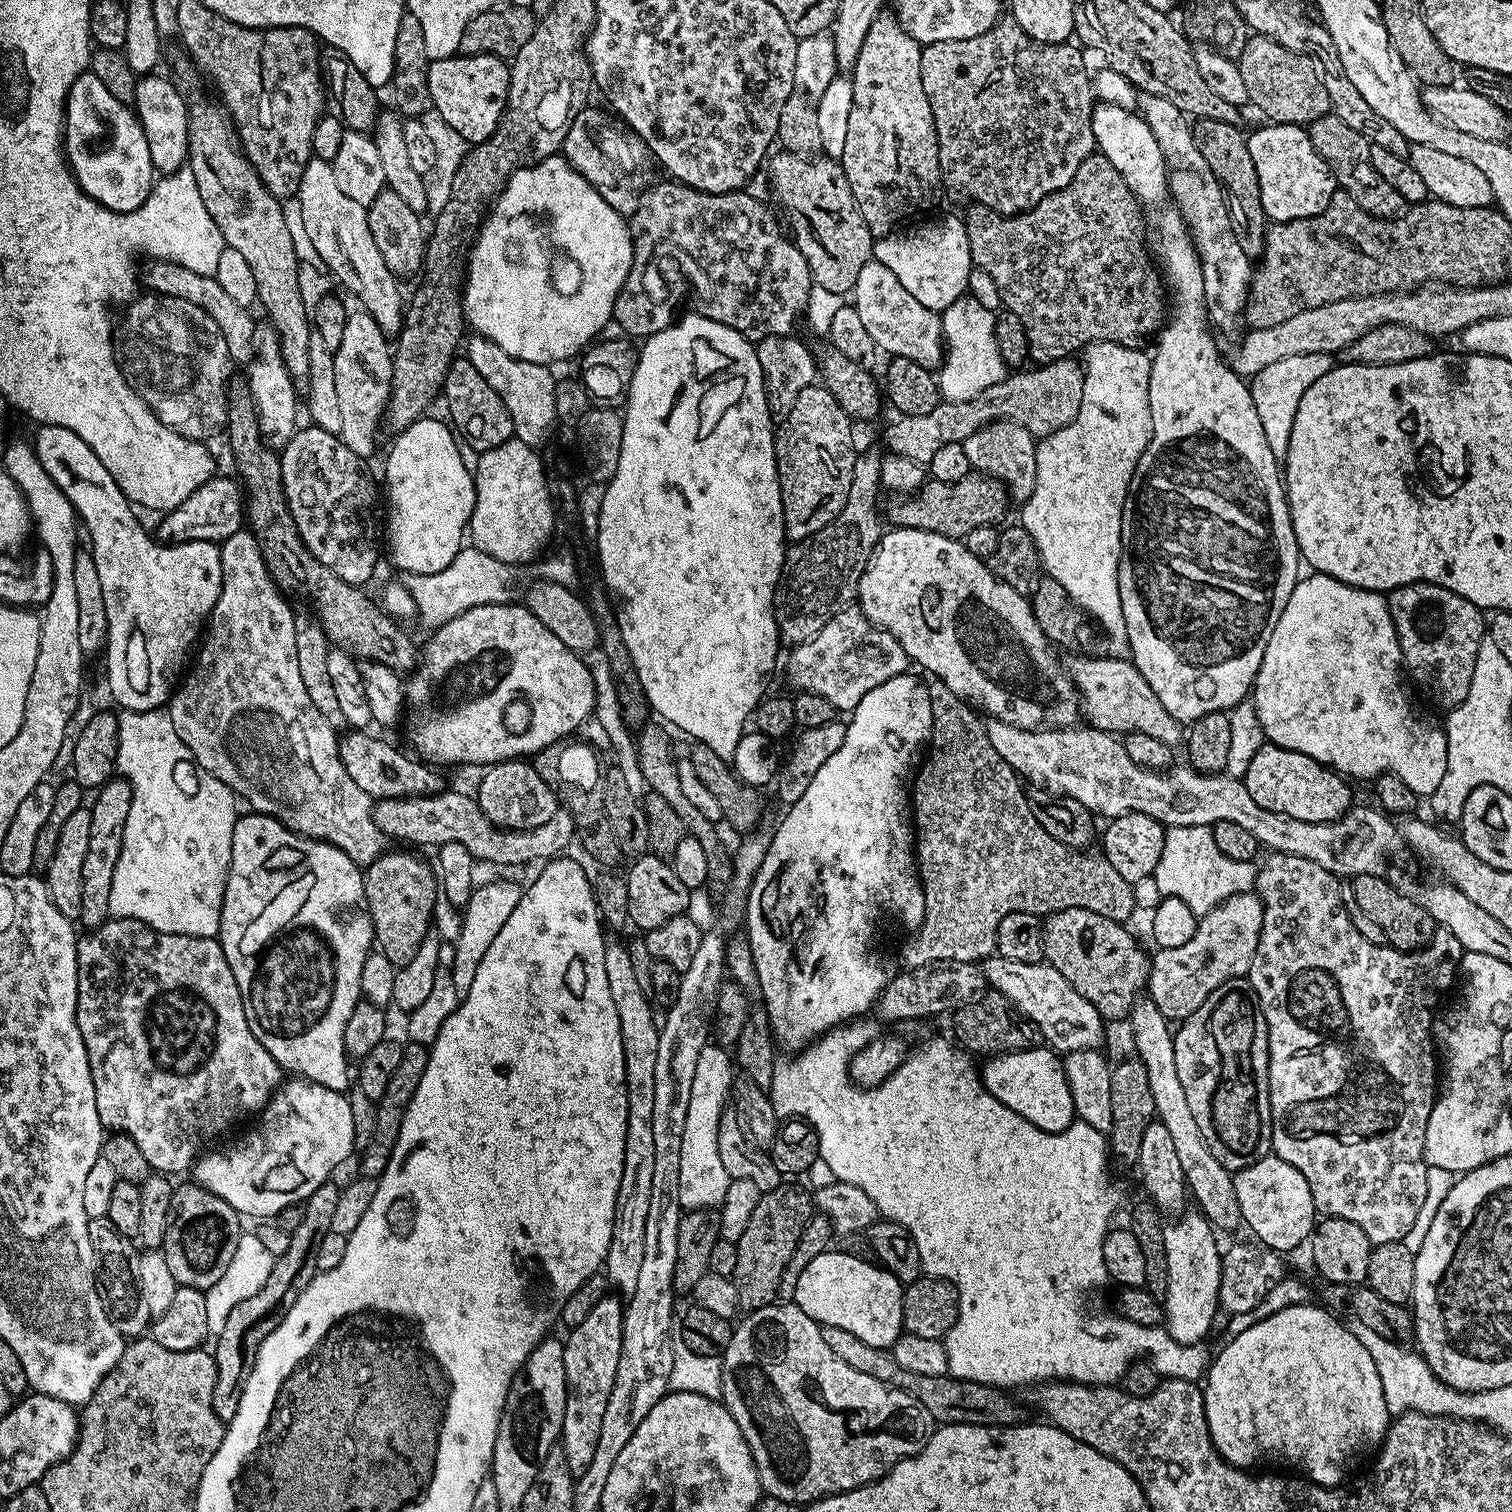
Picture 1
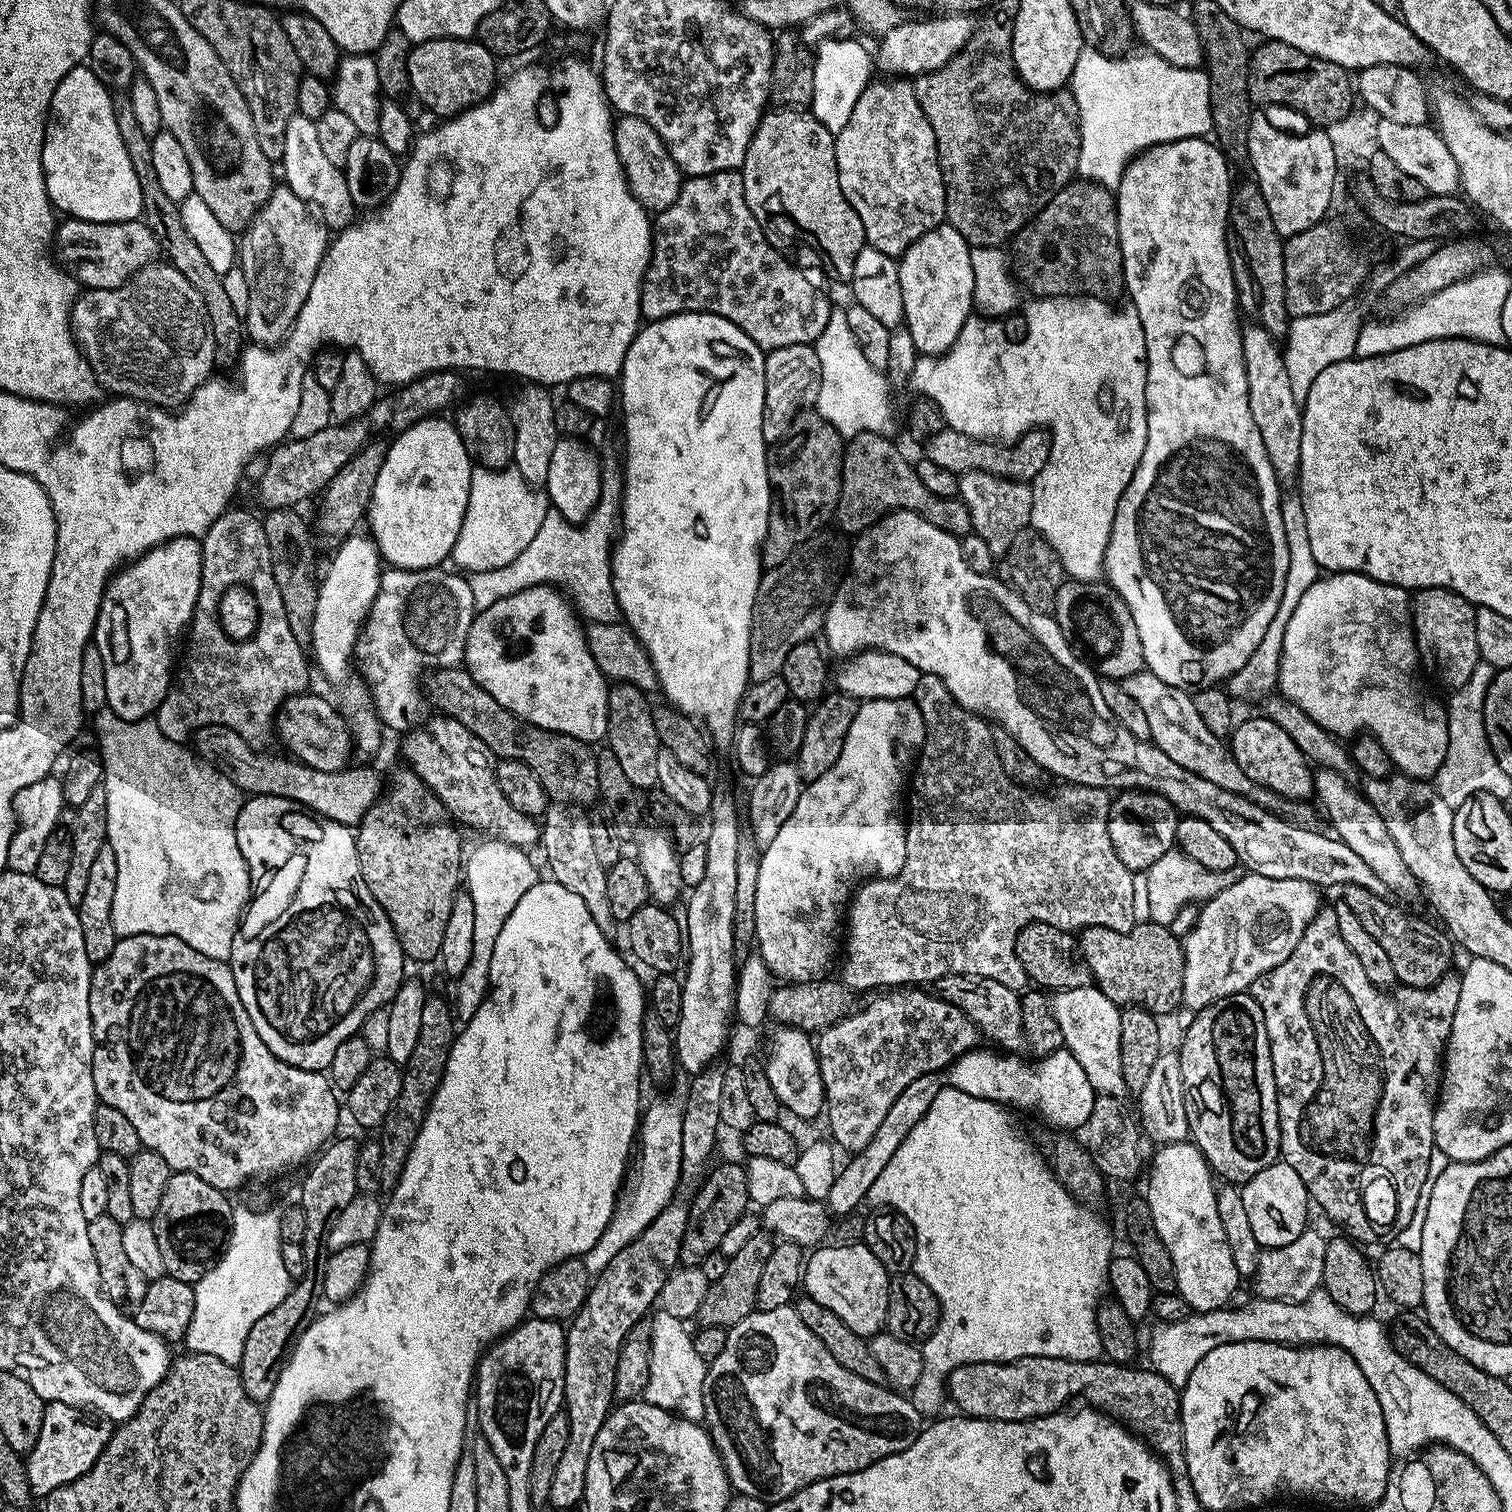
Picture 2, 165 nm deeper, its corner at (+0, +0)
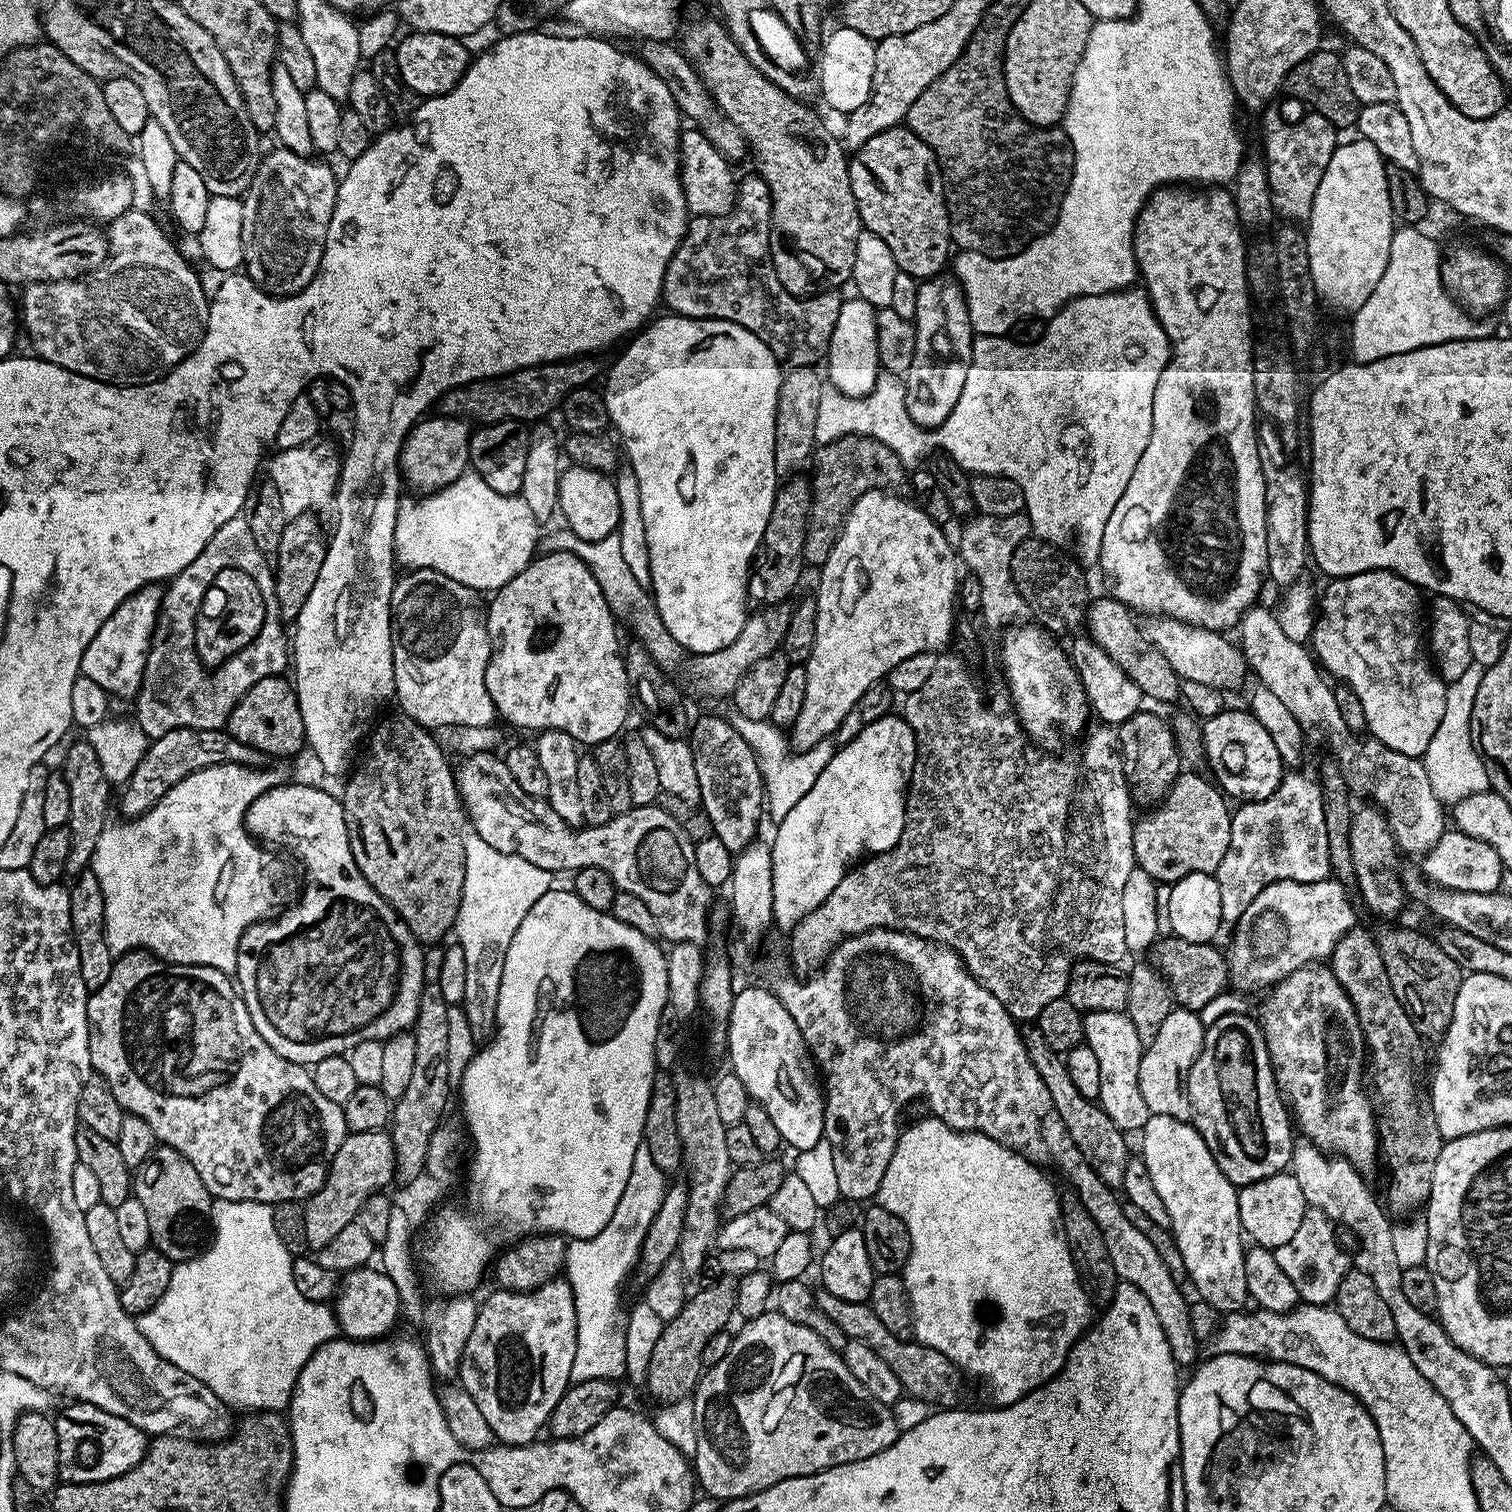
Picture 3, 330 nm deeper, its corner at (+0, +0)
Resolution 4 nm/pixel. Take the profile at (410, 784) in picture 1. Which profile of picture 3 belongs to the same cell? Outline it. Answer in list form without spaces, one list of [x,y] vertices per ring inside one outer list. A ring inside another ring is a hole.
[[[283,675],[267,676],[262,678],[262,682],[258,682],[254,686],[250,686],[250,690],[236,704],[236,709],[232,712],[232,716],[227,722],[227,727],[232,735],[238,738],[238,742],[248,744],[257,752],[268,756],[296,756],[306,748],[304,738],[304,715],[300,713],[298,706],[298,698],[296,690],[291,679],[285,678]]]

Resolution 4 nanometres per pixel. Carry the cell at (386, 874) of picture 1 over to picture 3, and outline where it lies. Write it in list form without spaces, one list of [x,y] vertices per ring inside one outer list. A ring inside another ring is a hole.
[[[403,714],[395,715],[386,717],[377,728],[375,725],[371,729],[370,739],[367,741],[367,744],[369,742],[368,753],[365,754],[364,761],[361,764],[359,761],[355,765],[354,771],[347,777],[347,779],[349,778],[348,785],[344,788],[344,796],[342,795],[346,830],[350,838],[350,850],[354,854],[354,862],[358,866],[358,870],[362,870],[366,882],[370,882],[370,886],[374,886],[376,893],[395,910],[402,918],[402,922],[406,922],[410,934],[414,934],[414,938],[420,941],[421,945],[439,945],[443,941],[443,936],[447,932],[449,935],[456,927],[456,915],[460,909],[460,899],[462,898],[464,879],[466,878],[466,846],[464,845],[466,813],[464,811],[464,801],[461,800],[460,791],[456,785],[453,765],[448,765],[448,760],[444,757],[439,742],[432,737],[435,735],[414,718]]]

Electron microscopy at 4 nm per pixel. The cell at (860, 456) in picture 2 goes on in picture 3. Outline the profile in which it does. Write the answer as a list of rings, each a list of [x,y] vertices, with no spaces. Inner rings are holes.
[[[849,435],[840,437],[829,444],[821,444],[815,449],[814,464],[816,460],[816,469],[810,475],[812,486],[812,505],[808,511],[808,525],[806,526],[806,540],[802,542],[802,554],[804,555],[805,565],[823,566],[834,542],[840,537],[840,528],[844,520],[848,517],[848,512],[870,490],[879,488],[881,490],[900,490],[906,484],[906,468],[901,464],[894,452],[883,445],[882,442],[876,441],[873,437]]]

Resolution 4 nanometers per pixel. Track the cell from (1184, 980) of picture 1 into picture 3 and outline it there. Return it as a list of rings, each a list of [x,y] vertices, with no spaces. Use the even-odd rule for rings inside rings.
[[[1329,878],[1322,882],[1310,882],[1309,884],[1294,882],[1293,880],[1279,880],[1270,886],[1266,886],[1262,890],[1262,894],[1258,894],[1258,898],[1254,898],[1254,902],[1250,902],[1250,906],[1246,906],[1242,918],[1236,921],[1234,925],[1234,931],[1236,931],[1236,933],[1232,936],[1232,945],[1230,945],[1229,948],[1226,948],[1226,955],[1228,958],[1228,979],[1231,987],[1236,990],[1244,990],[1242,988],[1256,988],[1259,984],[1275,986],[1279,980],[1284,980],[1294,970],[1305,968],[1308,964],[1327,961],[1329,957],[1331,957],[1336,943],[1340,941],[1351,928],[1357,927],[1358,924],[1356,912],[1352,909],[1352,904],[1348,901],[1348,896],[1344,893],[1344,888],[1345,885],[1335,878]]]

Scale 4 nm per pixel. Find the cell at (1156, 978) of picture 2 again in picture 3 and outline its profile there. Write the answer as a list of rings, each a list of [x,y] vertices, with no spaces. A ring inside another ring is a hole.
[[[1178,935],[1157,939],[1151,949],[1151,963],[1157,972],[1168,981],[1173,1001],[1179,1007],[1199,1013],[1208,1002],[1222,995],[1229,987],[1228,958],[1223,951],[1215,948],[1215,943],[1184,941]]]

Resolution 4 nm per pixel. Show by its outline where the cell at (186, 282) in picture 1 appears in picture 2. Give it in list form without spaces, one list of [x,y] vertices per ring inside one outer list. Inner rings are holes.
[[[75,218],[65,220],[68,221],[61,223],[54,233],[54,252],[59,263],[88,290],[121,288],[136,273],[153,263],[161,251],[155,234],[140,218],[107,222]]]

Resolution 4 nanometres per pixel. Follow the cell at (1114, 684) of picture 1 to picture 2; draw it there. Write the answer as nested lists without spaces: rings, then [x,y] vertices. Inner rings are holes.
[[[1151,670],[1130,674],[1122,683],[1126,694],[1130,694],[1130,698],[1134,698],[1134,702],[1138,702],[1138,707],[1146,713],[1146,718],[1150,718],[1152,743],[1170,754],[1170,758],[1174,758],[1178,766],[1186,766],[1186,770],[1198,774],[1198,778],[1206,778],[1206,782],[1214,782],[1214,786],[1222,786],[1222,790],[1242,794],[1242,798],[1262,806],[1275,816],[1289,820],[1291,824],[1316,824],[1317,809],[1312,809],[1308,800],[1291,800],[1280,796],[1274,790],[1263,788],[1261,784],[1256,784],[1246,778],[1246,774],[1242,774],[1242,766],[1238,766],[1238,762],[1232,759],[1229,745],[1221,737],[1210,734],[1210,729],[1203,724],[1198,710],[1194,710],[1192,696],[1185,689],[1162,682],[1162,678],[1154,675]]]

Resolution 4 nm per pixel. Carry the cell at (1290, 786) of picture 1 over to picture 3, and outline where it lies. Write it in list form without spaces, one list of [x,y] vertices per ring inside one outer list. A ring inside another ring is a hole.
[[[1229,707],[1227,710],[1214,714],[1209,720],[1203,721],[1202,724],[1202,743],[1204,745],[1203,759],[1208,760],[1207,771],[1211,779],[1215,781],[1225,797],[1233,798],[1237,796],[1237,801],[1251,802],[1253,800],[1265,800],[1278,790],[1282,782],[1286,767],[1283,759],[1279,757],[1278,749],[1274,746],[1274,741],[1270,738],[1270,733],[1265,726],[1252,715],[1251,711],[1244,710],[1239,712],[1238,709]]]

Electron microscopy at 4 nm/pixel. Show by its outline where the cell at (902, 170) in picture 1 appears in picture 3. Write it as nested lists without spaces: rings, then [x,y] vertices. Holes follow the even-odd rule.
[[[906,126],[887,128],[874,134],[874,138],[870,138],[859,150],[851,153],[848,173],[861,225],[867,231],[878,234],[878,238],[882,238],[882,242],[890,246],[890,254],[894,254],[897,269],[912,276],[917,282],[941,275],[947,264],[949,267],[954,245],[944,201],[944,183],[934,150],[930,150],[930,146],[926,146],[926,142],[922,142],[922,138],[918,138],[918,134],[914,134]]]

